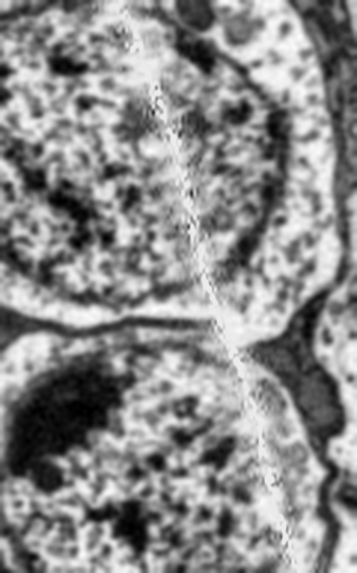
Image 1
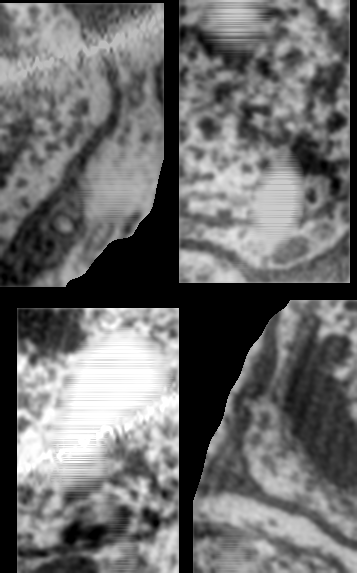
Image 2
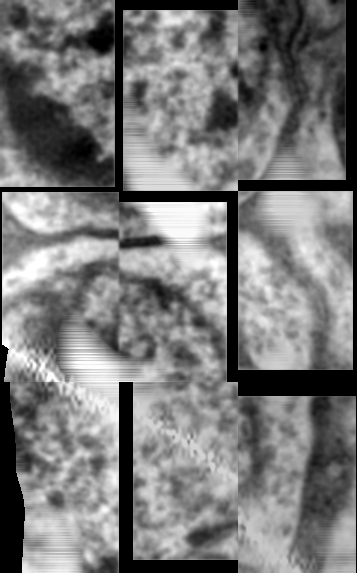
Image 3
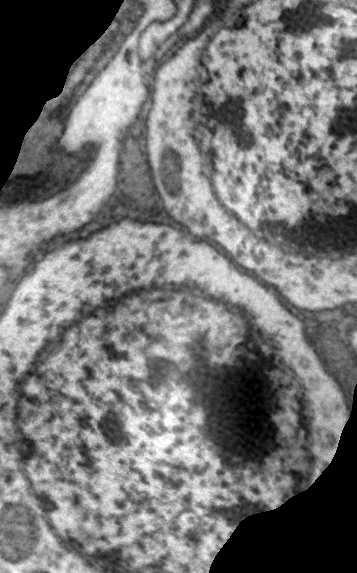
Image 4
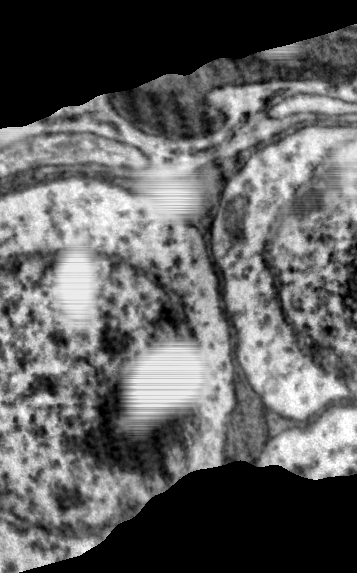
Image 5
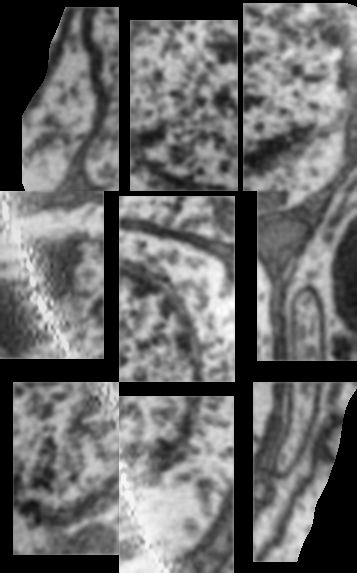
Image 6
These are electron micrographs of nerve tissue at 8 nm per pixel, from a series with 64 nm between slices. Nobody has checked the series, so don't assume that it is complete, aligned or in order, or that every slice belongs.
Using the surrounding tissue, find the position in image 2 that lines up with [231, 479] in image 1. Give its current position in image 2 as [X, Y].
[321, 128]

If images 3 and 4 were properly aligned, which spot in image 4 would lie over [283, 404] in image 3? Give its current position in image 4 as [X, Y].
[28, 322]

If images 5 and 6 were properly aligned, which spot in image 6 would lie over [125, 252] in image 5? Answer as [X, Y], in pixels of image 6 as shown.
[207, 336]

